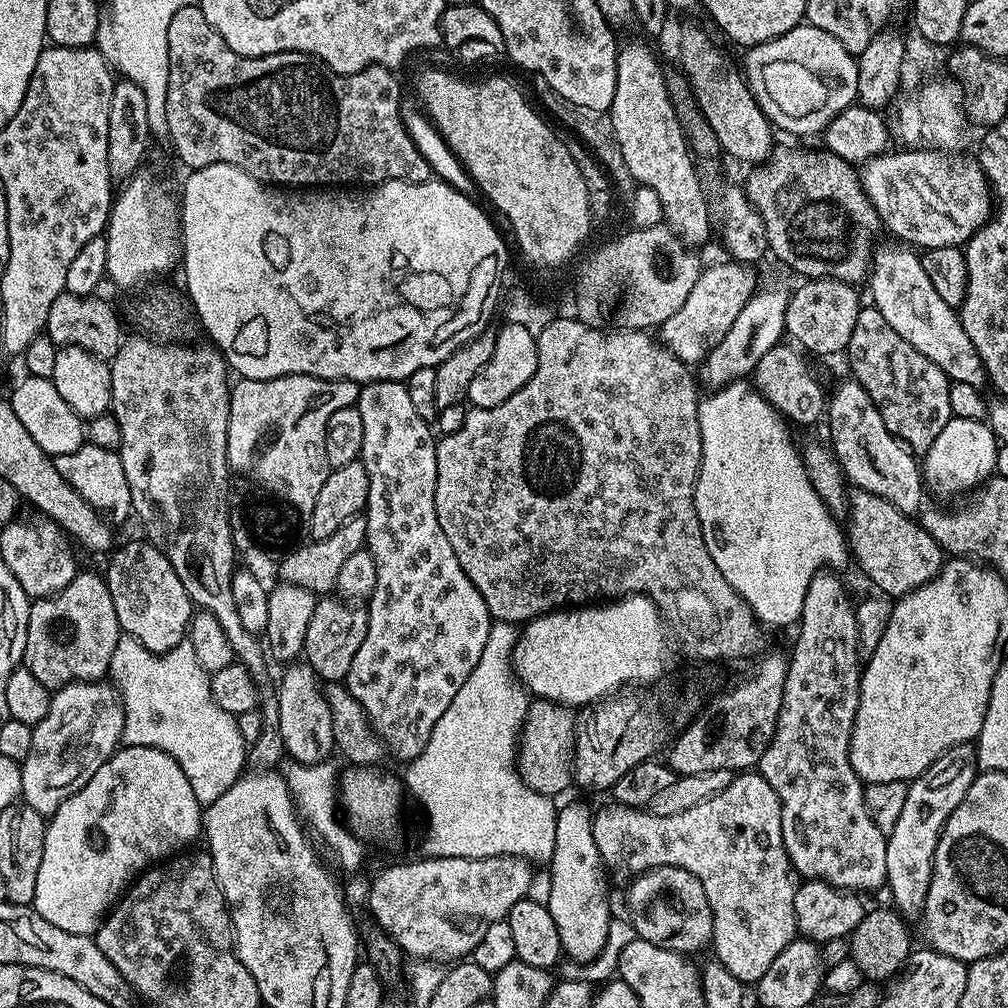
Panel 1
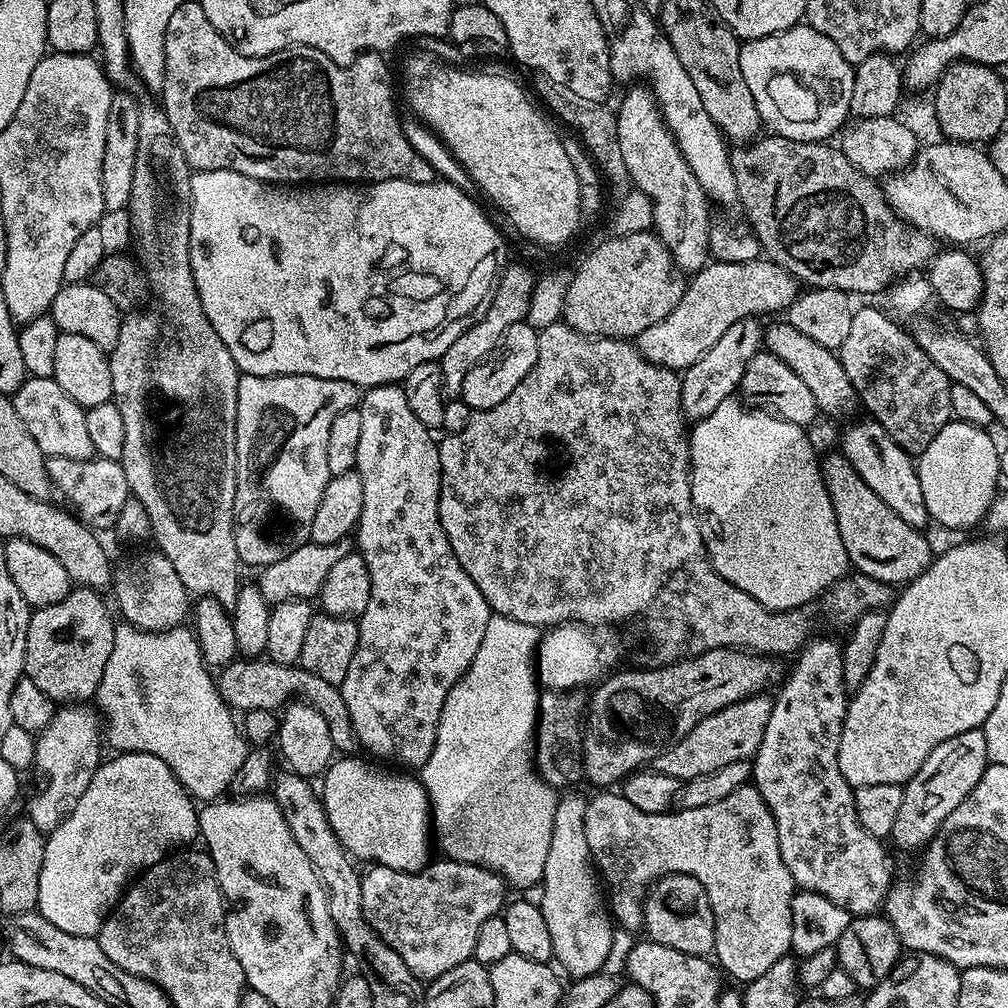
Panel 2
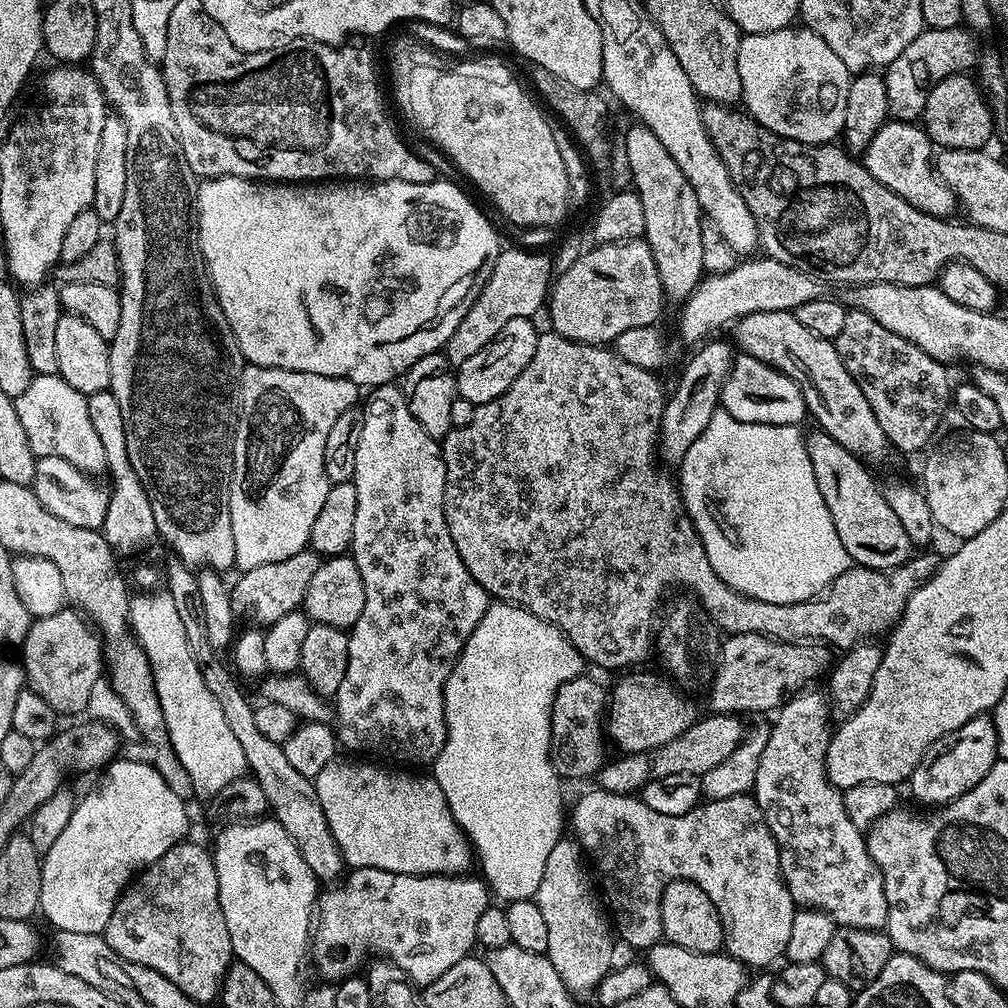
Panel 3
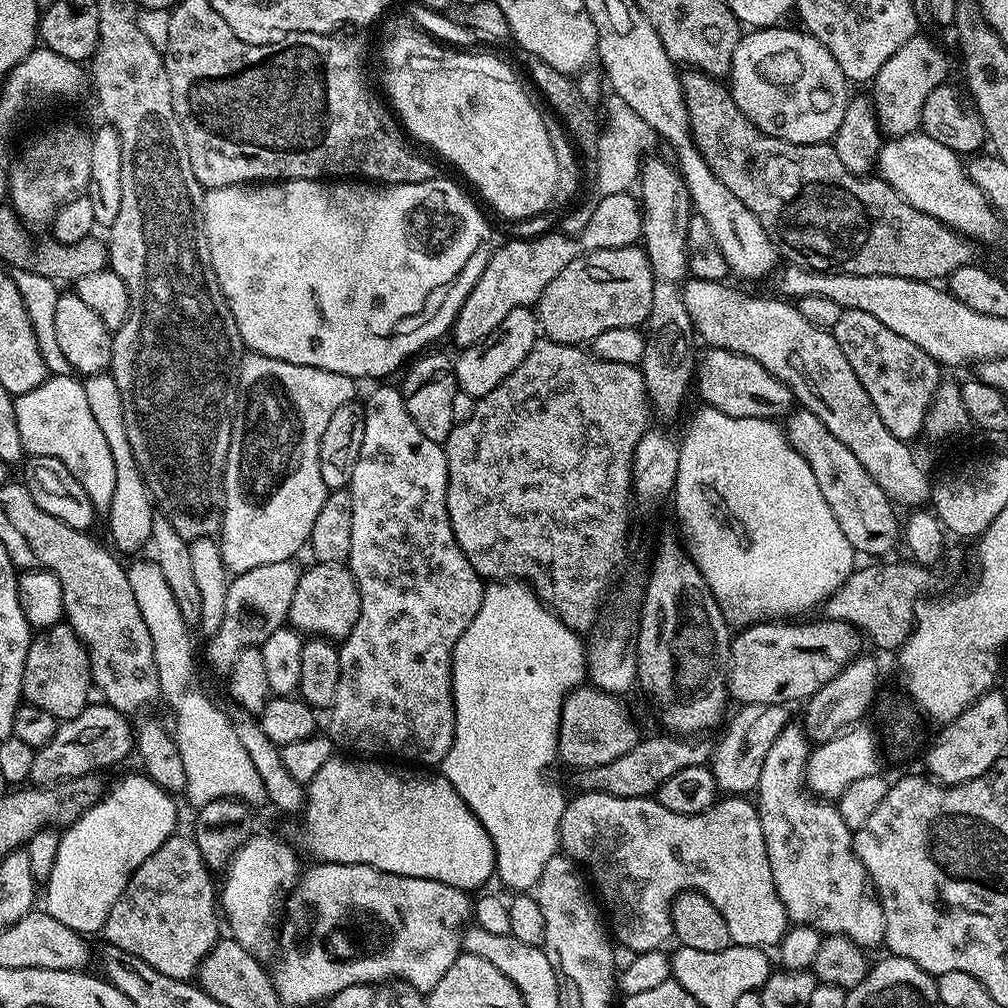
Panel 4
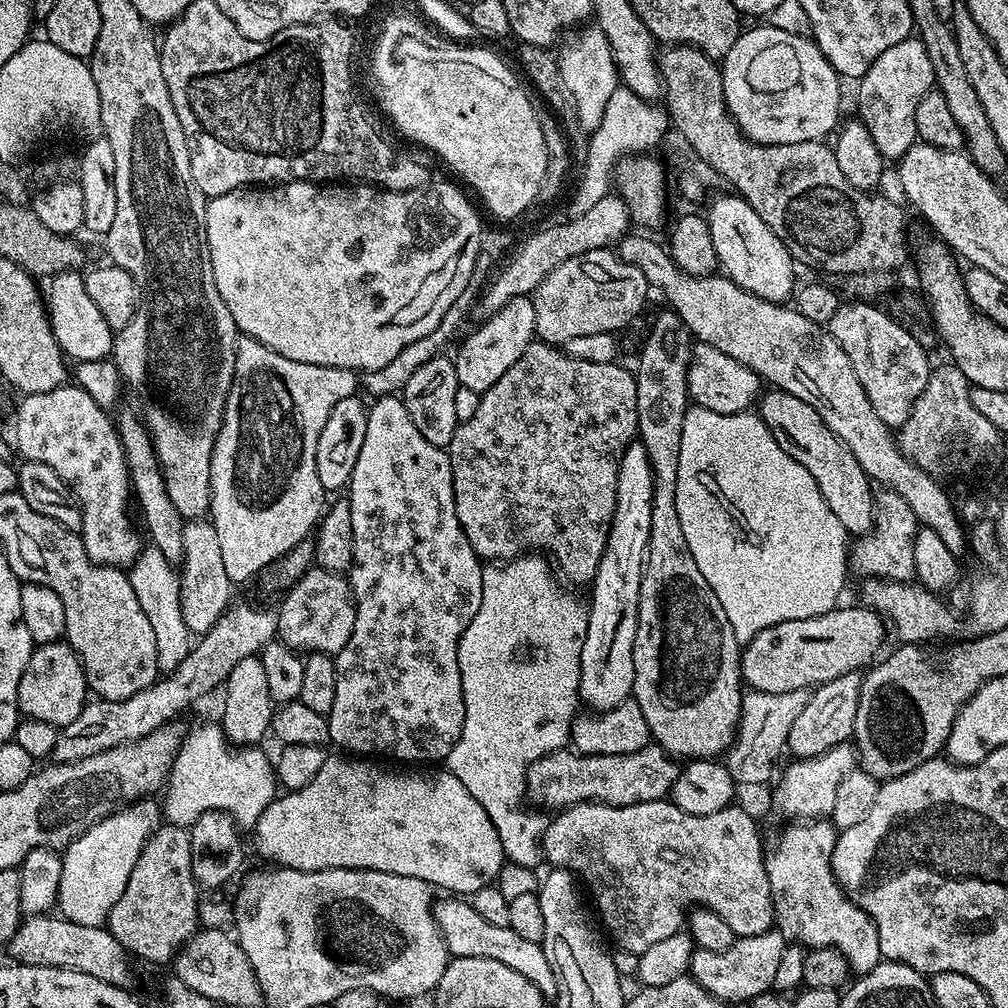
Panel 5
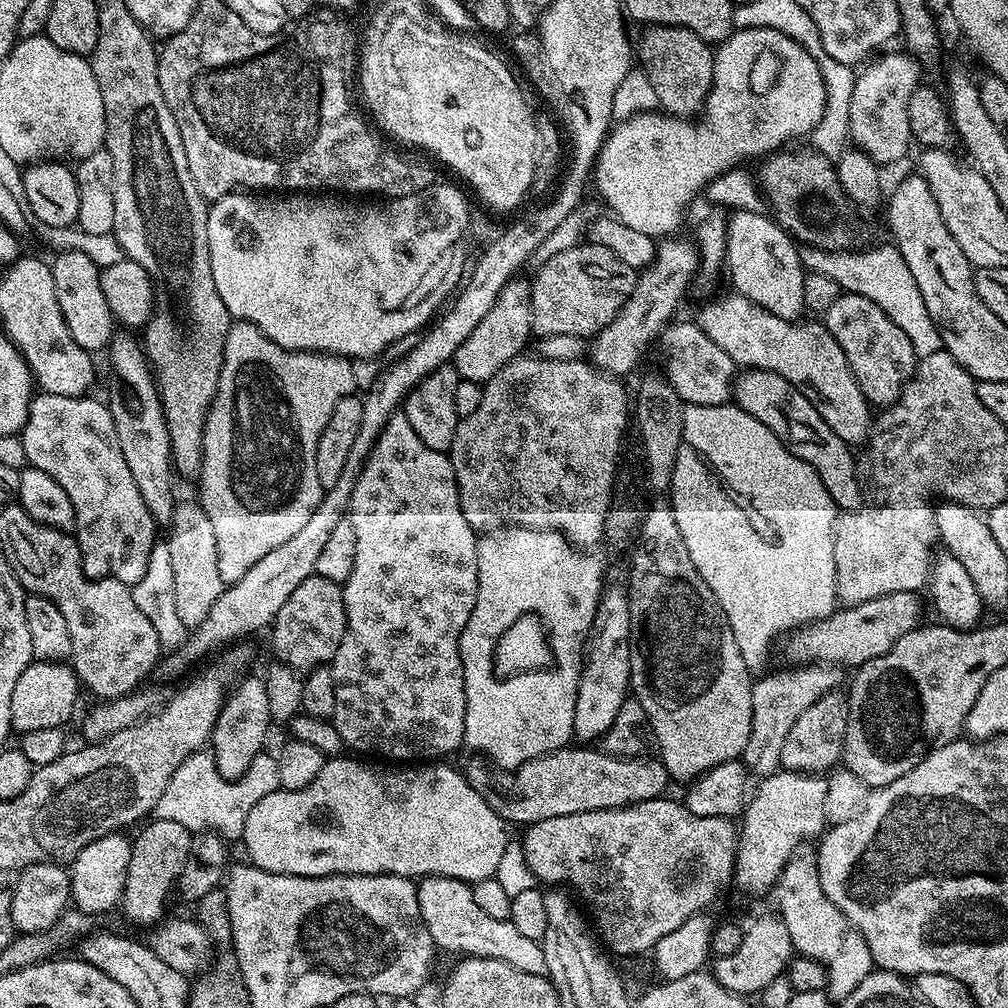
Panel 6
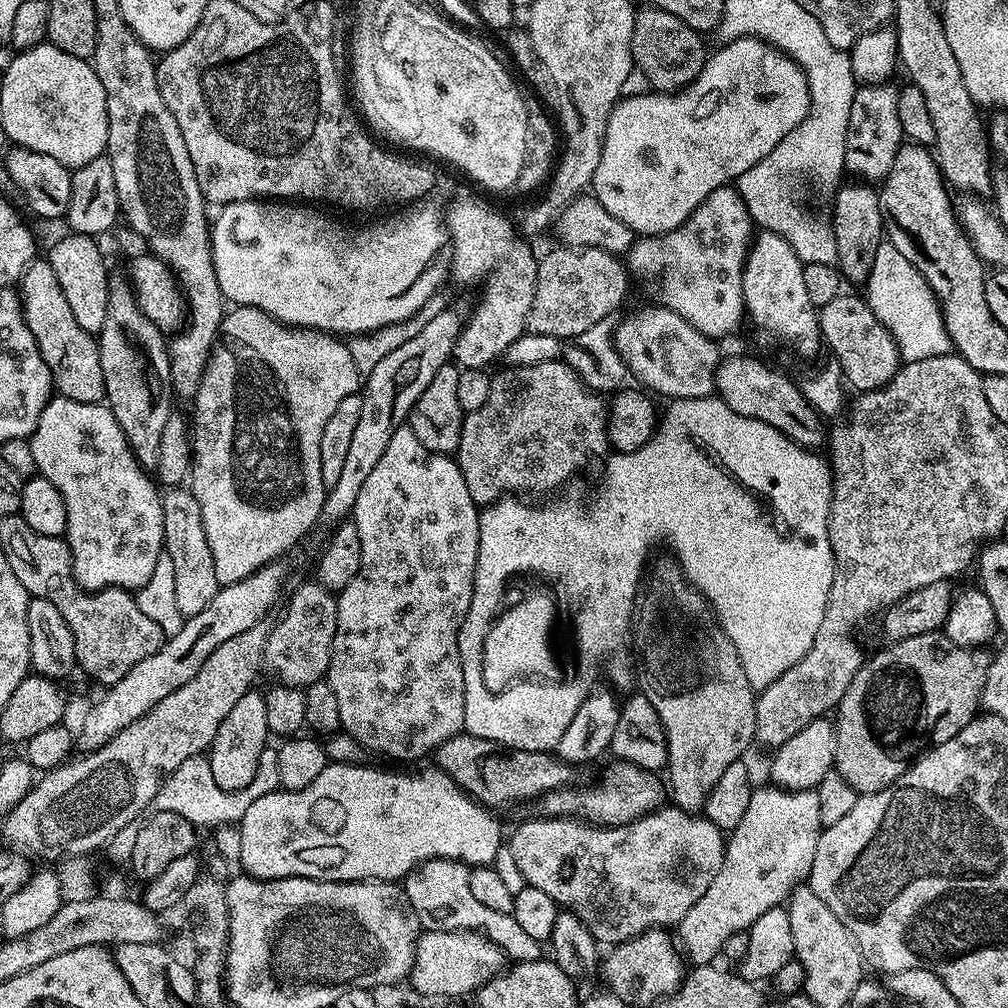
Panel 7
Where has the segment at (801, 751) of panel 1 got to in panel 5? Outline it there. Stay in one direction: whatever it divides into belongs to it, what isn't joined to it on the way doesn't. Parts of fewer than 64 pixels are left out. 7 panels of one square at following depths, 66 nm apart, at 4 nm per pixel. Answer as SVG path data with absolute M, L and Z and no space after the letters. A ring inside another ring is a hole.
M817 818L807 822L792 822L789 828L780 832L776 845L767 853L764 865L768 871L770 882L770 898L772 910L779 927L785 933L793 932L801 945L813 948L833 948L846 958L849 969L853 973L863 974L874 970L882 962L878 946L878 930L871 916L866 915L847 894L840 889L840 883L832 872L832 855L836 845L838 829L831 819Z

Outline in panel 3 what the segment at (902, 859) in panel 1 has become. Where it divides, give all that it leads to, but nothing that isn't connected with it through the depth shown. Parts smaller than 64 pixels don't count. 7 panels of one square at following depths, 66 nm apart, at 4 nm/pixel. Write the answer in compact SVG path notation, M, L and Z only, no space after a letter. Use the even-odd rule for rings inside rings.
M988 714L970 718L970 722L958 726L958 730L943 736L926 749L924 757L910 777L913 798L920 804L932 804L931 806L943 806L958 799L974 786L978 786L982 778L986 778L990 766L997 762L997 746L995 719Z

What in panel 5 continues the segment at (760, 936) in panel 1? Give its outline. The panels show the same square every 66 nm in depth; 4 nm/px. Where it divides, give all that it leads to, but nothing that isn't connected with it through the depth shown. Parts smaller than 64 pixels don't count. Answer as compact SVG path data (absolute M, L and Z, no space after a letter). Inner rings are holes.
M667 799L655 800L654 802L642 802L641 804L635 804L634 806L610 806L609 804L576 804L573 808L565 808L563 810L557 811L555 815L549 819L548 825L546 826L546 830L544 831L544 838L542 841L542 856L545 861L549 860L549 865L552 868L565 868L567 872L575 874L583 883L586 885L588 883L588 888L592 891L592 900L596 903L596 908L600 911L600 920L599 923L602 925L604 923L603 931L613 936L614 939L617 940L619 947L626 951L632 951L637 953L645 952L646 950L650 950L650 946L654 946L654 942L662 942L662 938L670 938L675 934L675 932L681 931L685 927L686 917L689 911L697 906L702 908L712 908L714 910L714 914L718 914L722 918L726 918L726 922L730 925L730 930L734 930L734 934L737 938L741 936L753 936L754 934L762 934L763 932L769 931L773 927L774 924L774 913L772 910L772 899L770 898L770 882L768 881L768 871L766 870L766 866L764 865L764 861L766 859L766 848L763 848L760 845L760 832L756 829L756 820L751 816L750 813L747 812L744 808L736 808L737 806L729 806L723 808L722 810L718 810L718 814L698 814L695 816L694 814L686 814L682 810L678 810L678 806L669 802Z

